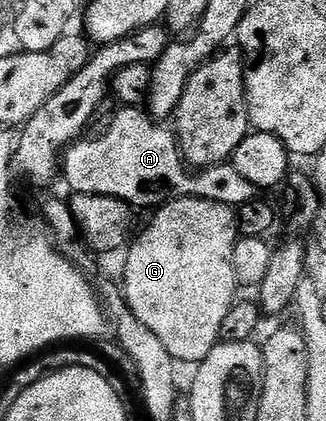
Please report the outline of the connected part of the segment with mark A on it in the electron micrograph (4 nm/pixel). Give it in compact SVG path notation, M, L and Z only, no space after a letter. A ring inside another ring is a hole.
M125 106L117 109L107 122L108 127L105 128L104 135L100 139L81 137L62 155L62 178L68 181L69 191L72 194L114 196L133 208L139 208L139 206L159 208L164 203L171 202L173 198L201 198L210 200L214 204L239 208L258 196L256 186L250 184L250 180L245 180L239 174L238 168L234 168L228 162L219 162L217 166L205 166L193 172L180 154L180 145L176 142L175 133L169 127L167 130L164 127L167 125L153 118L147 109Z

